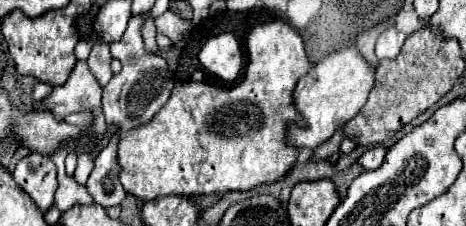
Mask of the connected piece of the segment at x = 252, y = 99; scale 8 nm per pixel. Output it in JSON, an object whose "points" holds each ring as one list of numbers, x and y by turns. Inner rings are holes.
{"points":[[270,21,270,23,262,23,262,25,256,25,250,33,248,33,248,39,246,39,246,49,248,49,248,65,246,65,246,71,244,71,244,77,234,83,234,85,226,85,226,87,218,87,218,85,208,85,208,83,182,83,178,85,168,103,148,121,148,123,142,123,140,127,132,129,132,131,120,131,118,133,118,165,120,165,120,181,124,185,124,189,134,195,134,197,140,197,144,201,152,201,152,199,158,199,158,197,164,197,164,195,178,195,178,197,188,197,188,195,210,195,210,193,226,193,226,191,248,191,260,183,274,183,274,181,280,181,282,177,286,177,286,173,292,169,292,165,296,163,298,159,298,153,300,149,294,147,294,145,288,145,288,125,294,123,298,127,304,127,304,119,300,117,298,109,294,107,294,101,292,101,292,93,294,93,294,87,298,83,300,77,304,77,310,69,310,61,308,61,308,55,306,55,306,49,304,49,304,43,300,39,300,35,286,23,286,21]]}

